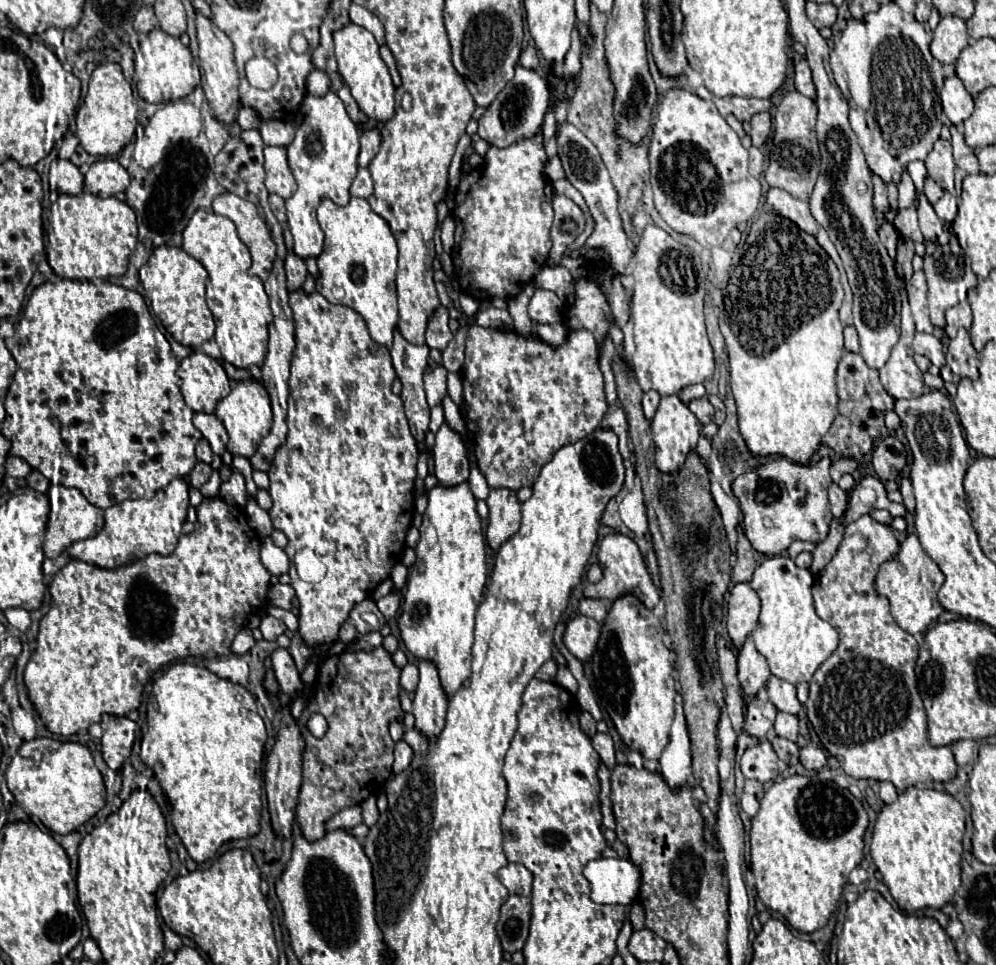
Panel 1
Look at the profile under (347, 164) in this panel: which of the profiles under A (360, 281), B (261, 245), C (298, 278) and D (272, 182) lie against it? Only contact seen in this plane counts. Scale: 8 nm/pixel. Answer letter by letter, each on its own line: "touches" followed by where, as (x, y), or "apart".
A: touches (318, 220)
B: apart
C: touches (299, 256)
D: touches (291, 172)

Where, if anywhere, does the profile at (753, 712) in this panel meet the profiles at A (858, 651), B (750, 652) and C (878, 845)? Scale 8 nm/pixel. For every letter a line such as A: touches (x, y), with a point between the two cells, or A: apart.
A: apart
B: touches (756, 692)
C: apart

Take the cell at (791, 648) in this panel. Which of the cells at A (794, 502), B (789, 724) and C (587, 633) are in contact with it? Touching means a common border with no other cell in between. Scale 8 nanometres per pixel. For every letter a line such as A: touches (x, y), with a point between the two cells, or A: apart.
A: touches (773, 556)
B: apart
C: apart

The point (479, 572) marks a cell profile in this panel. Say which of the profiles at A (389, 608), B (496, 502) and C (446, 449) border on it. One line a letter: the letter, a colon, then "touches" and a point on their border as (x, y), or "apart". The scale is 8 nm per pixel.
A: touches (400, 599)
B: touches (485, 538)
C: touches (453, 485)

